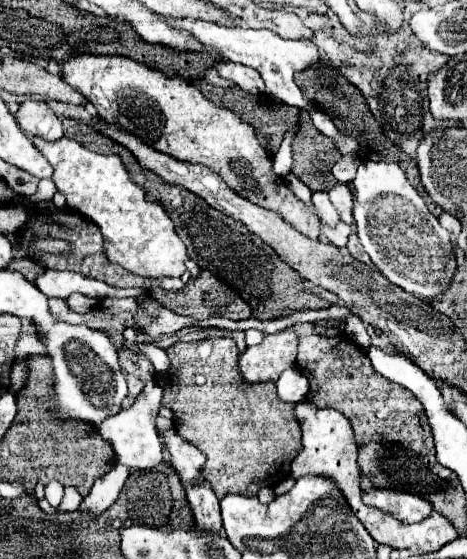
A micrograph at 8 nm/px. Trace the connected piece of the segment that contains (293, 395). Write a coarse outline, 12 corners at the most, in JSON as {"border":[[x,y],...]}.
{"border":[[297,368],[277,380],[277,396],[293,404],[307,398],[309,382]]}

